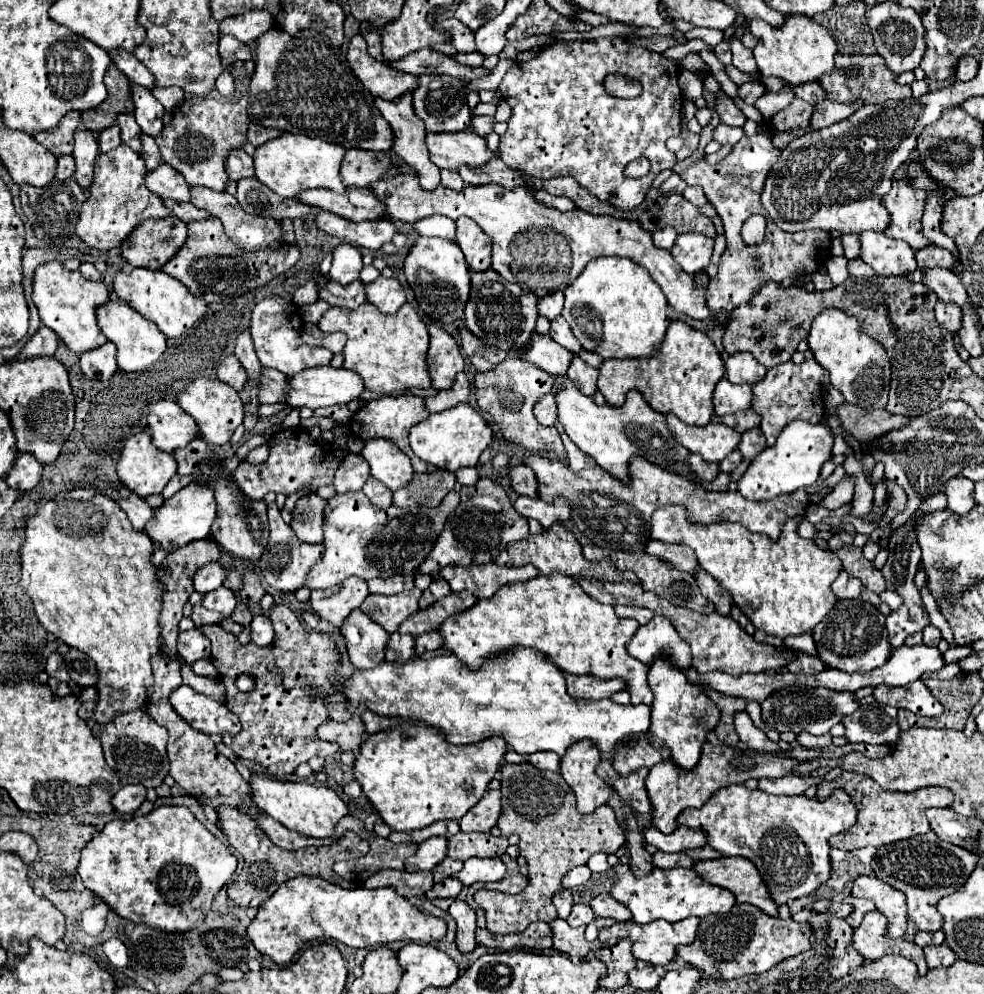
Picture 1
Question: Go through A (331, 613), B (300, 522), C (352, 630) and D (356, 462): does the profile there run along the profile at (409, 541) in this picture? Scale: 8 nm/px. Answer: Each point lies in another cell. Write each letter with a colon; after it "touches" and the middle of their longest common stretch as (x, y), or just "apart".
A: touches (341, 583)
B: touches (323, 522)
C: apart
D: touches (348, 491)

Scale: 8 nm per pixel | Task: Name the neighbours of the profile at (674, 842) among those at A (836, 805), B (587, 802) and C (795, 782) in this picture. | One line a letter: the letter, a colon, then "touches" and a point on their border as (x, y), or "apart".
A: touches (695, 829)
B: apart
C: apart

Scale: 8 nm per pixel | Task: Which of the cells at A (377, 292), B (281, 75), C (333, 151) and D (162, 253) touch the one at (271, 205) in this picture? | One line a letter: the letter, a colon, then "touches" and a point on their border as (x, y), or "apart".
A: apart
B: apart
C: touches (272, 190)
D: apart

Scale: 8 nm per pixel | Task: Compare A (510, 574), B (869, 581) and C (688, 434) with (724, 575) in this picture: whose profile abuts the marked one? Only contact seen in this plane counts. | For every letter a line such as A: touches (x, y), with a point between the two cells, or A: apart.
A: apart
B: touches (836, 556)
C: apart

